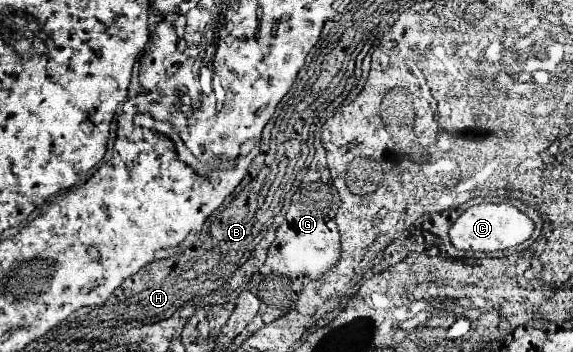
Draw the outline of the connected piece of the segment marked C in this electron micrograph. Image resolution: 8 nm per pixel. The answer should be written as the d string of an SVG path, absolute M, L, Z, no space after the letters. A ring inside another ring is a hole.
M481 203L481 205L469 207L449 229L449 237L455 249L461 249L461 251L473 249L479 253L505 251L509 247L515 247L527 241L531 233L533 233L533 221L509 203Z

